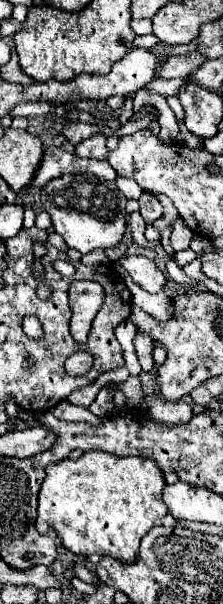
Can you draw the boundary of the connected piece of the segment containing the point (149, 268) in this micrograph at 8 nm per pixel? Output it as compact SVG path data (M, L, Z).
M129 255L117 261L129 275L131 279L145 289L147 293L159 293L165 285L165 275L157 269L155 261L151 261L149 257L143 255Z

